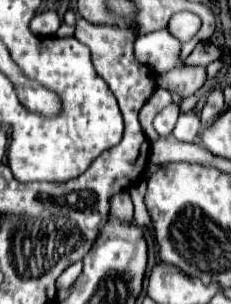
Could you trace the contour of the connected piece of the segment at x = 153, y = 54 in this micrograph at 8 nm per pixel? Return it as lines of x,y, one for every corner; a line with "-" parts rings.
167,29
139,35
135,39
135,57
139,57
139,63
151,67
155,73
169,71
181,63
179,41
169,35

